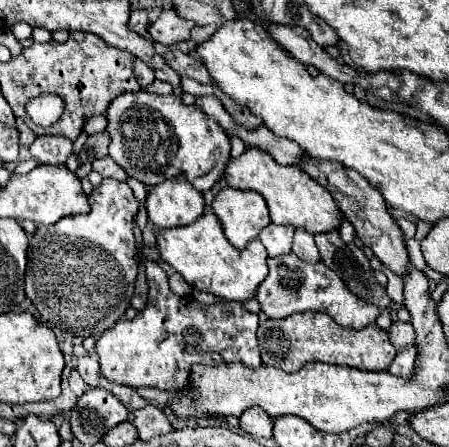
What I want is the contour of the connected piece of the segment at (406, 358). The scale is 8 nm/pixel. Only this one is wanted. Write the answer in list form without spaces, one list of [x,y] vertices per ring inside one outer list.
[[[407,346],[401,352],[397,352],[395,360],[389,366],[389,372],[397,374],[397,376],[411,376],[413,374],[413,366],[415,366],[415,356],[417,356],[417,350],[411,348],[411,346]]]

